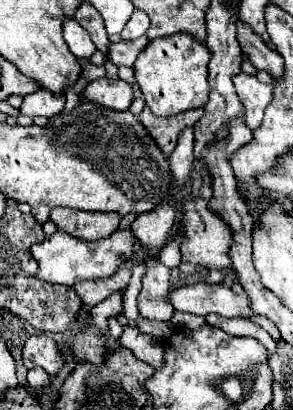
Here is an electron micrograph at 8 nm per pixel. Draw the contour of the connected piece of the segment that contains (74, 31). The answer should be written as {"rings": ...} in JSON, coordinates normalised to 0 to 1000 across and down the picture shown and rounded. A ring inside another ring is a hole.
{"rings":[[[232,46],[218,56],[218,95],[239,115],[239,124],[280,144],[280,139],[307,139],[328,124],[328,110],[314,105],[314,95],[300,90],[300,80],[273,66],[273,56],[259,46]]]}

